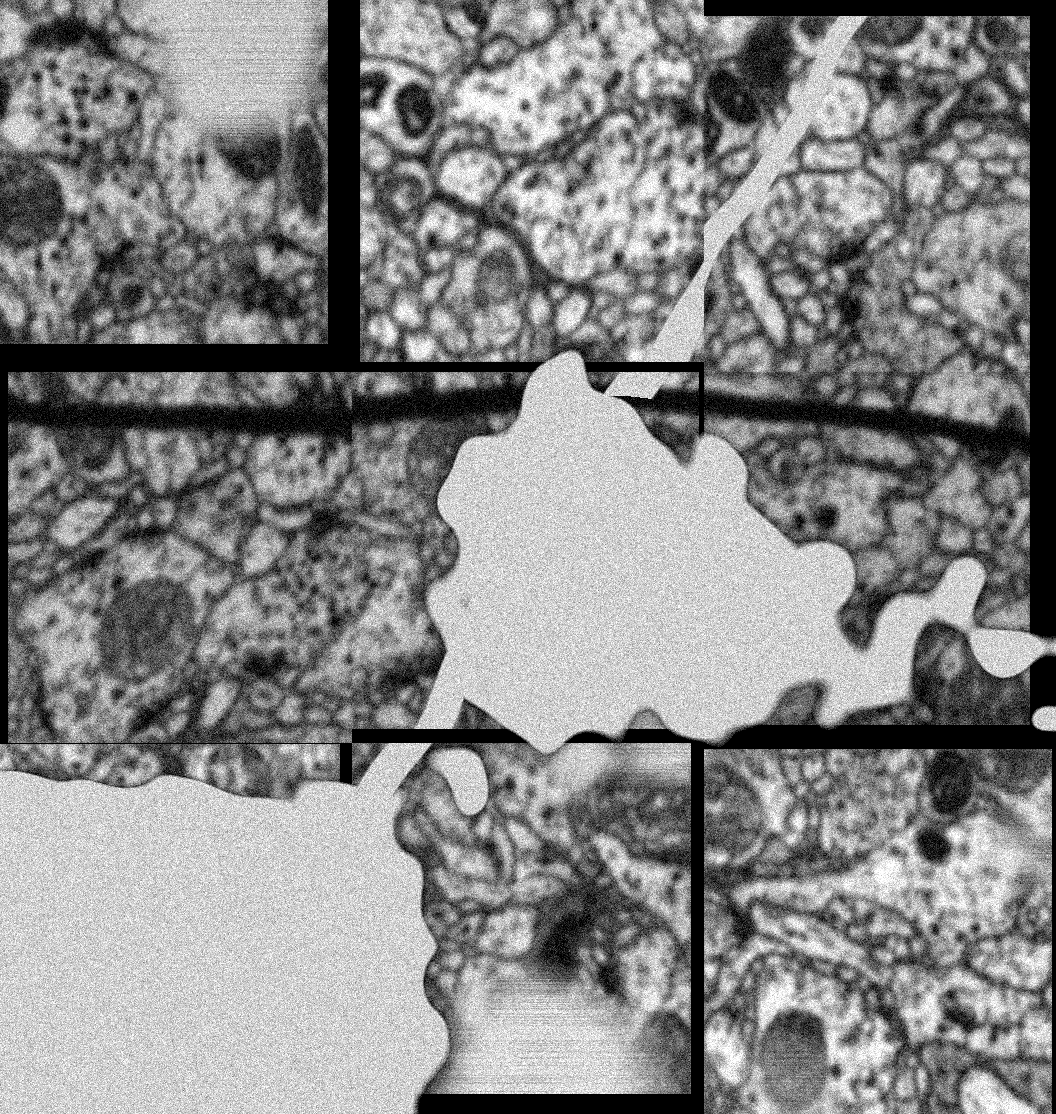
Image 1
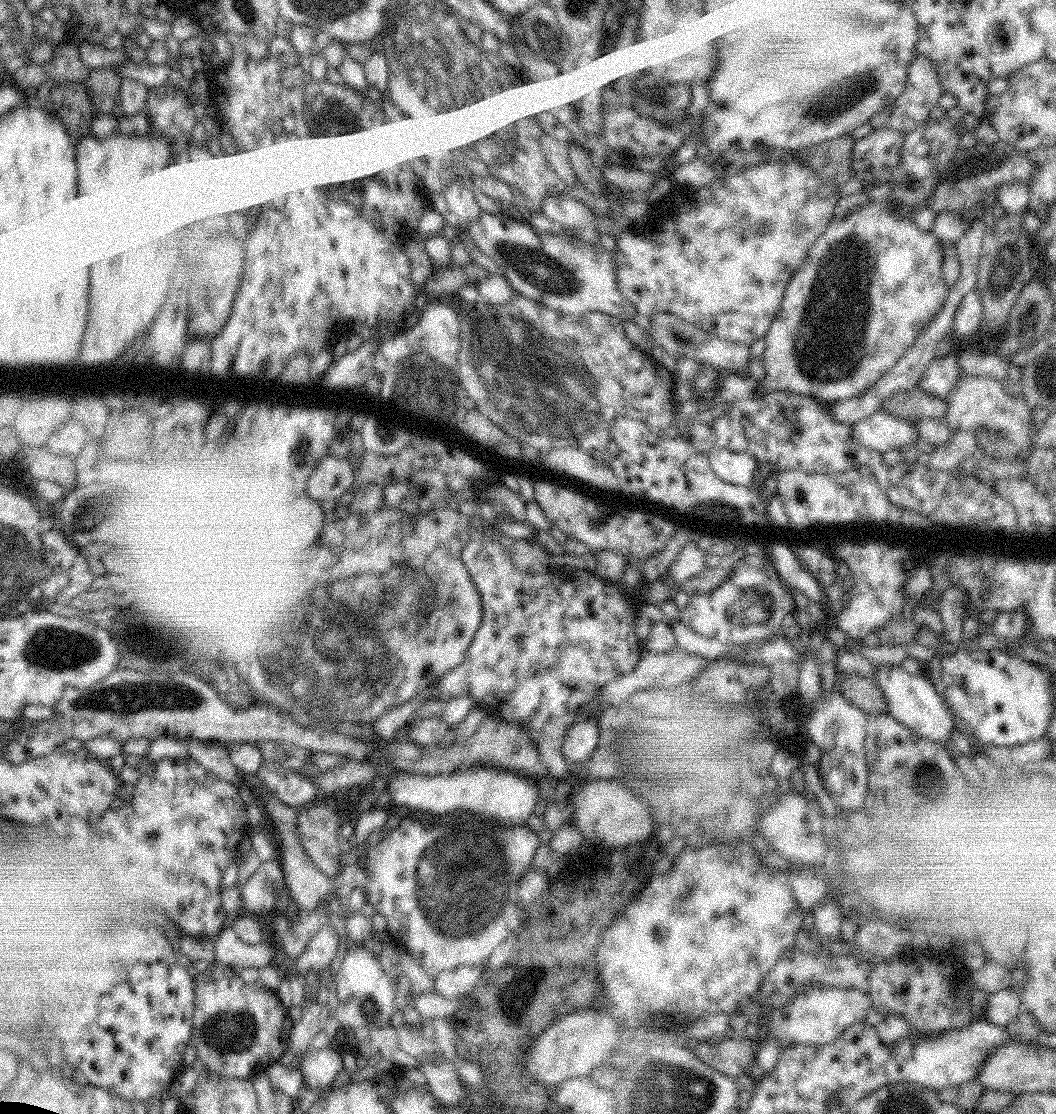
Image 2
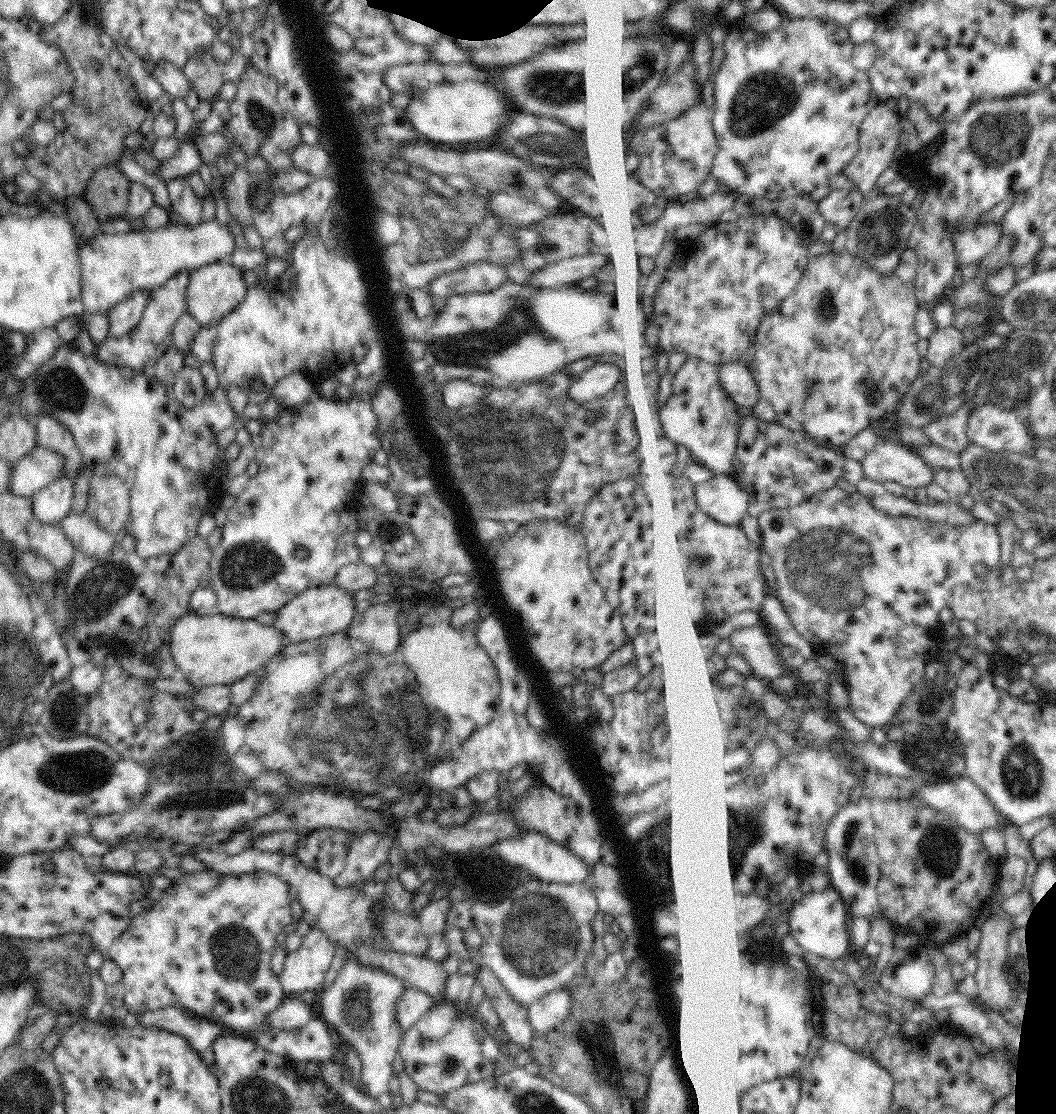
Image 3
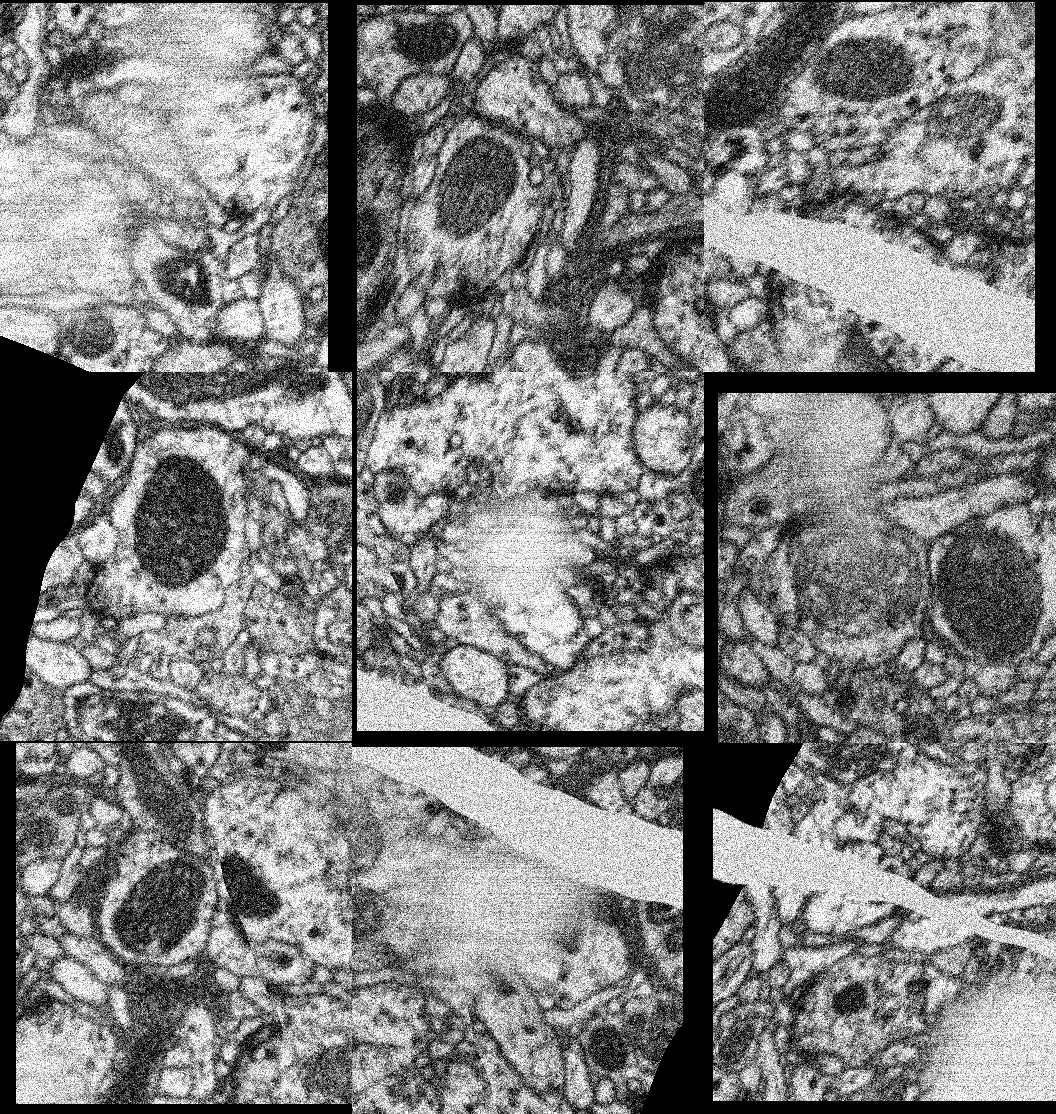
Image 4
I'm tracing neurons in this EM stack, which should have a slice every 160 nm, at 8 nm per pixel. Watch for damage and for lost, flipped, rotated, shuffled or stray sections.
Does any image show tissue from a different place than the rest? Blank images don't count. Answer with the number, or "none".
none

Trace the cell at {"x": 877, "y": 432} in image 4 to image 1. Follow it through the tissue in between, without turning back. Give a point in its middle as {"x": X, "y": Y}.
{"x": 473, "y": 175}

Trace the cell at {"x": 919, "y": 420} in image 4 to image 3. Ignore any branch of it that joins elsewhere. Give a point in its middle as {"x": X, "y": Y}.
{"x": 418, "y": 30}

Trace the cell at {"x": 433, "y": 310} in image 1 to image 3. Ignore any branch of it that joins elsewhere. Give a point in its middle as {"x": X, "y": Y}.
{"x": 481, "y": 276}

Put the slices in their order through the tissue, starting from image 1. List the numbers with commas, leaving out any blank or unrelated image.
1, 3, 2, 4

